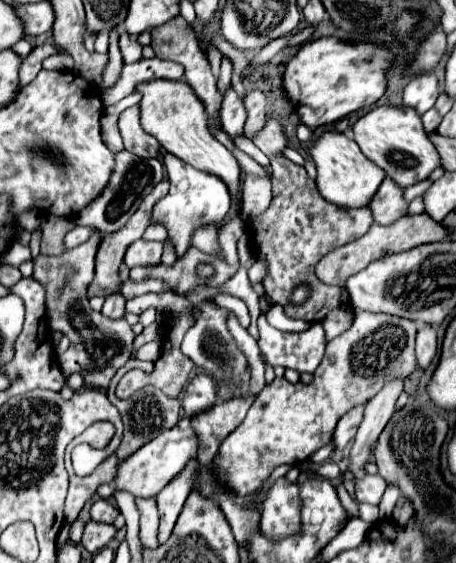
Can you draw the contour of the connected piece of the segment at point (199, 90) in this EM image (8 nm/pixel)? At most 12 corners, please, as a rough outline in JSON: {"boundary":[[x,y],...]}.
{"boundary":[[182,16],[152,30],[158,58],[186,68],[208,120],[222,112],[210,62]]}

